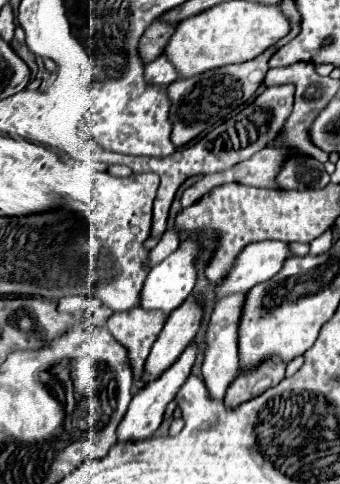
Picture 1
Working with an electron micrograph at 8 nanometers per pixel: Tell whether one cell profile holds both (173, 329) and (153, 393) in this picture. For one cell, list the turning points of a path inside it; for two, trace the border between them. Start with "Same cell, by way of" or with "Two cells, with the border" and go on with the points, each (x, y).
Two cells, with the border (144, 386), (160, 378), (178, 360), (182, 352), (192, 344)

